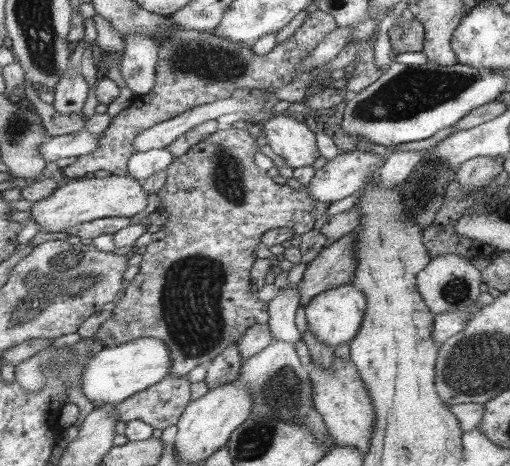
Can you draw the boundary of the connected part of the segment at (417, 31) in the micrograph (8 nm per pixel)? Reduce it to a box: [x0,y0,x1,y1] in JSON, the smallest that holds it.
[387,17,424,52]

